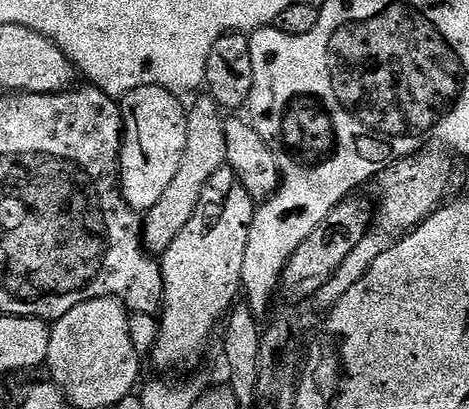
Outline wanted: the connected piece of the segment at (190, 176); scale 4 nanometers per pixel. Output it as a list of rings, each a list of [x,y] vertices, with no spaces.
[[[208,95],[202,98],[193,106],[189,106],[186,118],[188,119],[188,147],[184,147],[184,159],[180,163],[180,171],[176,171],[172,183],[160,195],[158,202],[145,210],[142,221],[142,244],[151,254],[161,255],[188,227],[188,219],[196,211],[200,203],[200,195],[208,187],[208,179],[216,175],[216,171],[227,168],[226,151],[227,144],[224,143],[224,117],[220,112],[218,104]]]

